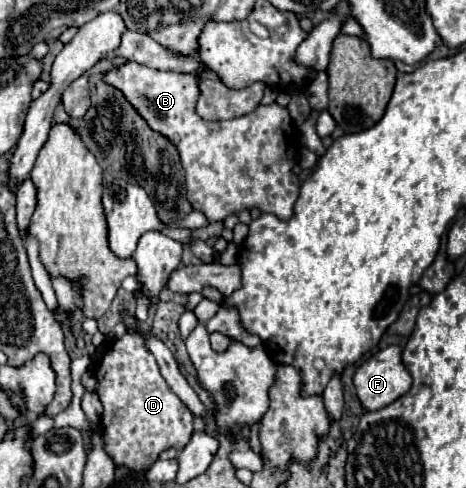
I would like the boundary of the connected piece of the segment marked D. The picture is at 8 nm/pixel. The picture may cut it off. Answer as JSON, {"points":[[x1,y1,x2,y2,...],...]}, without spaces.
{"points":[[125,334,121,340,117,340,111,346,111,350,103,356,103,360,95,372,95,380,97,380,95,392,103,404,103,416,101,416,103,444,105,444,107,454,111,454,111,460,115,462,115,466,127,466,135,472,147,472,163,450,169,450,169,448,181,450,191,440,193,414,171,392,171,388,159,374,159,366,153,358,153,354,145,348,143,338,139,334]]}

